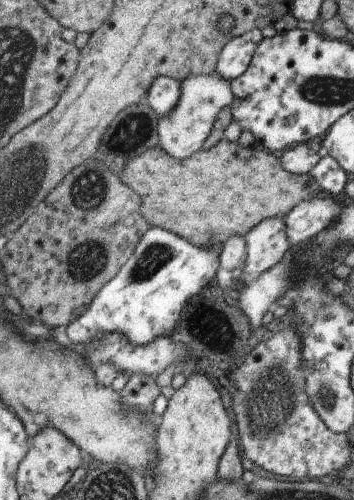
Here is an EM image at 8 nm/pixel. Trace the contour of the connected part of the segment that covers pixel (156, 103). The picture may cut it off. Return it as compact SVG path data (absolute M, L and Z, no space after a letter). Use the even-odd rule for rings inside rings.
M158 76L150 86L146 99L160 120L165 114L169 114L181 96L182 84L170 76Z

